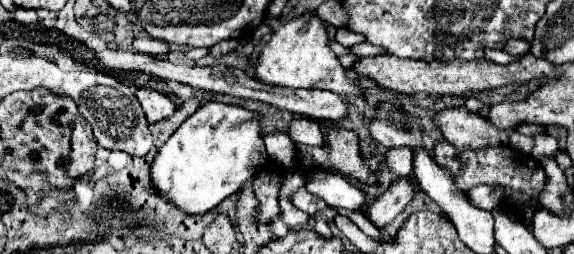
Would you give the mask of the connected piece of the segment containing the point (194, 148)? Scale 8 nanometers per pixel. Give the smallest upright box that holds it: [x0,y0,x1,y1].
[151,100,267,214]

